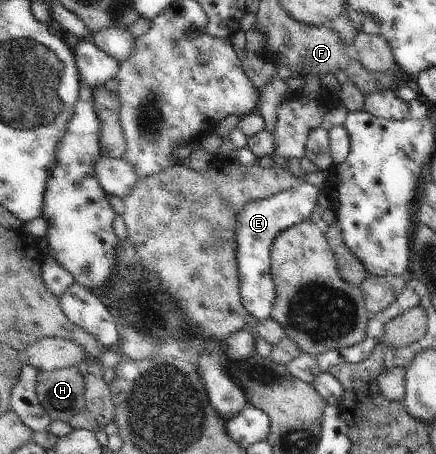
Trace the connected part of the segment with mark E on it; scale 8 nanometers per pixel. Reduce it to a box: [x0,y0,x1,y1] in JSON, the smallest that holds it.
[236,183,320,320]

